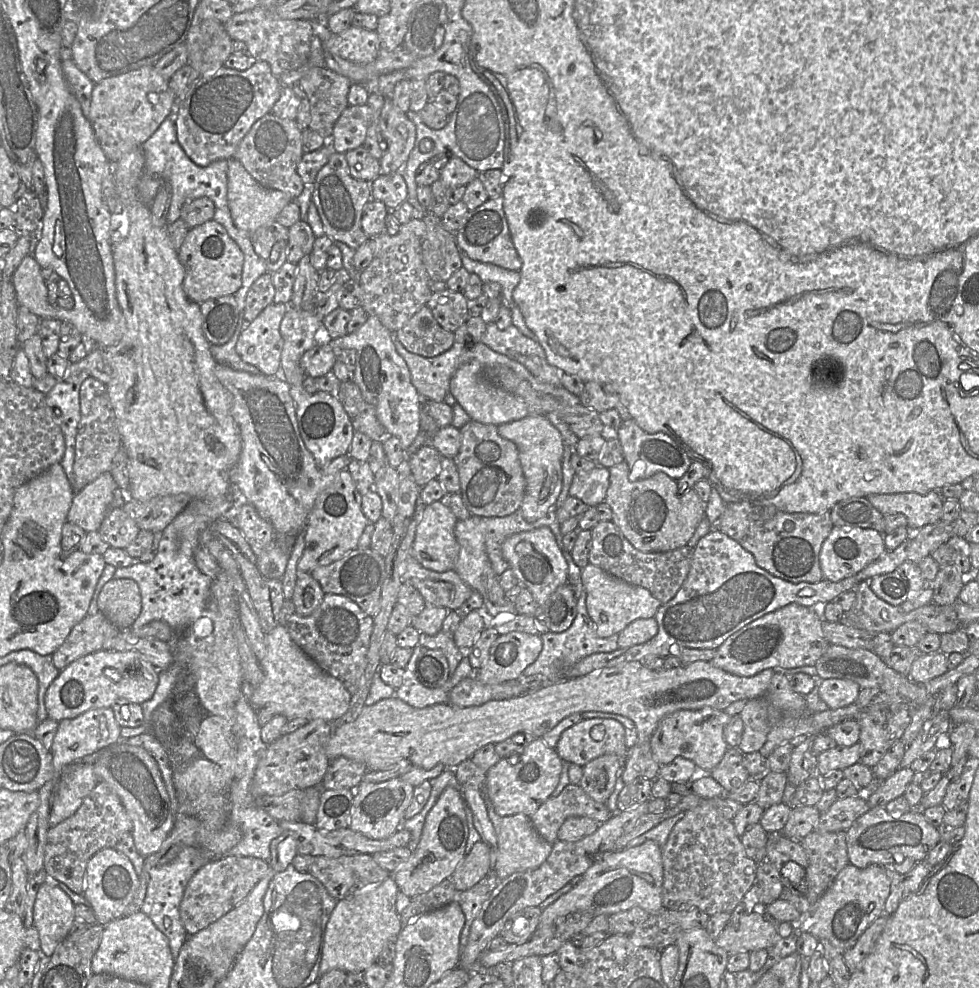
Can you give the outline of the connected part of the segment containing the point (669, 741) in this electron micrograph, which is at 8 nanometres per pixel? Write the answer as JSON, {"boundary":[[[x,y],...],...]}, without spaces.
{"boundary":[[[704,707],[699,710],[678,710],[665,716],[649,738],[653,758],[660,764],[671,763],[681,756],[694,762],[699,774],[691,780],[692,792],[705,798],[727,797],[725,789],[709,773],[718,765],[729,748],[723,731],[731,715],[721,710]]]}

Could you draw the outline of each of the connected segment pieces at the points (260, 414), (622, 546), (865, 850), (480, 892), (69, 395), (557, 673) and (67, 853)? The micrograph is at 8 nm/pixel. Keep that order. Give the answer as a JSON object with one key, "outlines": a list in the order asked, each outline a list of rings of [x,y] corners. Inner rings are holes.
{"outlines":[[[[218,363],[215,375],[231,394],[231,415],[239,427],[242,439],[239,459],[229,475],[233,487],[244,501],[252,504],[259,515],[272,524],[278,536],[297,537],[305,530],[317,498],[332,484],[337,474],[347,468],[351,460],[349,454],[337,457],[322,469],[317,467],[312,453],[306,448],[300,435],[290,387],[282,377],[250,374]]],[[[600,521],[591,529],[589,563],[629,584],[650,591],[661,604],[670,601],[686,580],[693,556],[693,548],[685,545],[667,552],[642,552],[637,550],[612,521]]],[[[884,807],[871,808],[846,831],[849,863],[865,868],[874,864],[893,867],[906,858],[921,862],[927,859],[930,851],[942,840],[942,833],[943,829],[930,824],[921,809],[889,813]]],[[[489,870],[484,878],[470,889],[460,891],[456,900],[462,908],[465,916],[465,924],[460,935],[461,951],[468,942],[471,925],[482,908],[483,903],[488,899],[491,892],[500,883],[501,879],[495,873],[495,870]]],[[[81,372],[72,383],[58,381],[45,395],[46,404],[58,416],[58,425],[65,439],[65,453],[59,464],[70,484],[73,478],[76,435],[81,418],[79,390],[89,376],[87,372]]],[[[583,588],[580,597],[577,600],[577,615],[572,625],[561,633],[548,631],[541,635],[542,650],[537,659],[527,666],[522,672],[523,676],[531,676],[535,674],[544,675],[550,679],[551,682],[558,682],[565,679],[565,669],[577,663],[582,658],[595,653],[613,652],[619,648],[618,634],[613,634],[607,638],[600,638],[597,636],[596,624],[593,622],[587,611],[586,605],[587,594]]],[[[99,781],[74,814],[48,830],[44,870],[73,892],[83,894],[89,859],[103,848],[115,848],[121,837],[132,830],[132,821],[118,795],[106,782]]]]}

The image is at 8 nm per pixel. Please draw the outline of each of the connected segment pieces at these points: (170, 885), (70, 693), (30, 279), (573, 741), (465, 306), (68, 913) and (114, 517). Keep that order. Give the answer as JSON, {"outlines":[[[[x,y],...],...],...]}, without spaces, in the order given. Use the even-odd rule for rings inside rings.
{"outlines":[[[[186,847],[169,864],[153,867],[149,872],[149,882],[141,910],[155,926],[169,939],[169,947],[174,959],[189,935],[180,917],[180,903],[186,886],[192,876],[204,865],[212,861],[212,853],[203,847]]],[[[100,650],[87,654],[60,671],[50,684],[45,695],[48,718],[58,722],[72,719],[90,709],[112,707],[121,700],[141,705],[153,697],[159,683],[160,671],[144,655],[134,650]],[[106,668],[114,668],[121,673],[129,670],[133,676],[123,676],[118,681],[112,681],[104,674]]],[[[26,256],[12,275],[19,307],[28,309],[41,319],[53,318],[58,313],[56,304],[48,301],[47,284],[42,279],[41,267],[33,256]]],[[[582,719],[580,722],[566,729],[555,747],[559,757],[569,763],[575,763],[581,767],[591,760],[605,754],[614,754],[621,760],[623,767],[629,754],[625,744],[625,727],[613,719]]],[[[445,289],[432,293],[426,306],[443,329],[454,333],[468,319],[469,304],[462,293]]],[[[43,883],[34,903],[34,927],[39,932],[41,956],[50,957],[69,934],[76,918],[75,904],[58,886]]],[[[111,508],[98,531],[110,547],[125,549],[135,540],[140,528],[123,508]]]]}

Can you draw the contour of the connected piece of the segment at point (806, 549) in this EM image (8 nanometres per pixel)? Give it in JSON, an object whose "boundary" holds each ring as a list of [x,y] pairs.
{"boundary":[[[749,502],[725,504],[718,520],[718,529],[750,552],[759,567],[792,583],[818,583],[824,578],[819,555],[833,527],[830,512],[787,513]]]}

